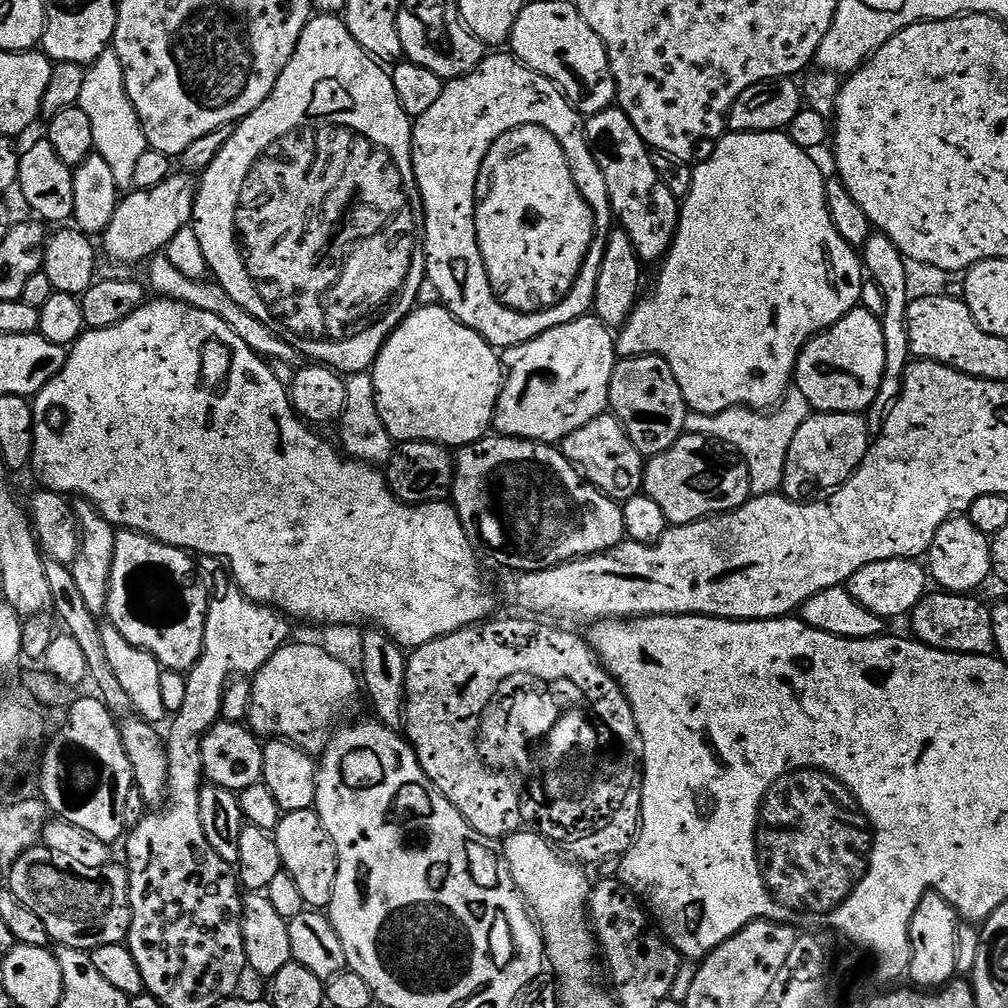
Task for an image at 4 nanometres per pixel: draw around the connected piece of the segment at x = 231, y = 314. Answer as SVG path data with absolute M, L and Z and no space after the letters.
M157 254L151 257L146 267L148 267L148 276L150 278L150 282L148 281L149 287L151 288L152 286L157 291L155 292L157 295L165 299L181 301L203 312L212 313L216 317L222 317L226 324L230 326L251 349L254 349L256 353L265 359L284 361L290 365L297 363L298 353L296 348L290 346L287 340L278 338L265 323L258 321L258 318L254 318L252 314L247 314L246 310L243 310L242 306L239 306L238 302L235 302L234 298L232 298L226 290L222 289L216 281L201 281L187 278L186 274L182 274L176 269L166 254Z

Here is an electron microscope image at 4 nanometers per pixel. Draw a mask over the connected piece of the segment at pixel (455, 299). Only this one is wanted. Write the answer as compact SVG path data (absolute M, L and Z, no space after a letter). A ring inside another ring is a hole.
M511 54L485 55L474 71L461 76L459 80L445 83L444 93L438 98L438 102L434 102L434 106L430 106L426 114L415 117L411 154L416 185L420 188L420 197L424 203L422 239L426 257L426 280L429 285L436 287L436 292L440 295L439 303L456 319L477 332L493 348L507 350L524 344L527 340L533 340L535 336L541 336L554 326L574 322L578 317L589 315L593 311L598 270L602 266L608 233L614 224L614 213L608 199L604 169L600 168L592 157L592 150L582 127L581 113L573 108L568 97L556 87L555 82L530 70ZM528 128L539 128L559 143L572 187L580 197L580 204L588 208L588 220L592 220L592 236L588 236L588 248L584 248L584 256L580 256L580 268L576 268L572 284L564 288L564 296L560 296L556 304L544 304L544 308L516 308L516 304L508 304L508 300L504 300L504 296L496 292L496 284L488 284L488 276L492 276L492 272L488 272L488 256L484 256L484 248L480 248L478 178L482 178L482 171L491 157L491 150L498 146L500 139Z

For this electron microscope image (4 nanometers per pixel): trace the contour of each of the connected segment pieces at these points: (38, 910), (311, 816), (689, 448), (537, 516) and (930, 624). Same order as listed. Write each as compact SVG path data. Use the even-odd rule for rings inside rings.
M37 846L22 853L9 872L12 873L8 876L7 887L22 906L30 906L30 910L42 918L49 941L86 953L98 946L127 941L132 917L127 867L120 865L119 868L116 862L101 868L85 866L69 856Z
M315 807L294 810L281 815L275 833L278 854L282 858L282 869L294 878L305 905L312 910L327 909L334 898L334 882L338 878L338 854L330 830L322 826L322 818Z
M681 436L670 450L651 457L644 465L643 495L654 498L658 506L662 506L662 514L666 514L669 525L679 526L692 524L695 520L705 520L708 516L718 516L722 512L733 512L742 507L752 496L750 474L742 457L732 451L727 444L709 440L707 436Z
M489 434L484 439L467 444L465 448L455 453L454 463L456 472L452 476L450 489L450 503L455 508L462 526L466 530L466 538L470 538L472 547L476 549L481 557L493 560L504 568L513 568L513 573L541 572L547 568L553 568L564 564L568 560L578 560L581 556L597 556L599 552L608 552L619 544L625 543L624 519L622 518L622 507L617 501L612 500L604 492L600 492L589 480L581 476L572 463L560 452L559 447L551 444L542 444L538 440L520 440L517 436L506 436L503 434Z
M932 590L925 594L910 613L911 635L921 644L943 652L962 652L966 656L991 656L996 651L992 608L979 604L972 594Z

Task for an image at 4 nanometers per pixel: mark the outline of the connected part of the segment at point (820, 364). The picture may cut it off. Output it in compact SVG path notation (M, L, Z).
M857 306L837 324L812 337L801 350L794 373L794 388L806 394L806 402L816 412L864 414L878 398L885 370L886 338L882 338L880 317Z

